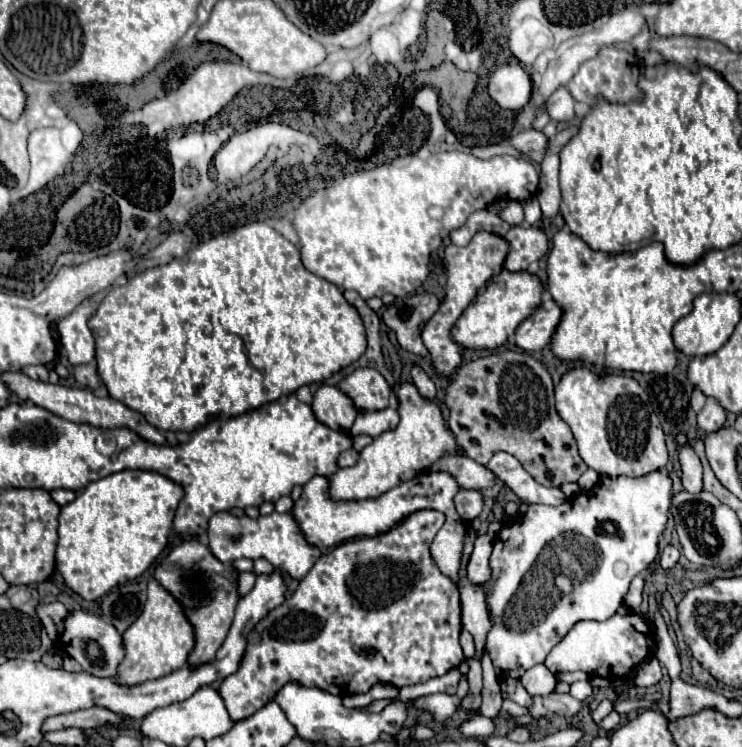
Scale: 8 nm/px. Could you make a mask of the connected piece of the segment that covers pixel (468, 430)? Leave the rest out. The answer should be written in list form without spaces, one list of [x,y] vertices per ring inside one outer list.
[[[506,349],[464,363],[446,389],[446,405],[450,409],[448,425],[456,435],[460,447],[468,457],[482,465],[488,463],[488,457],[492,457],[492,453],[506,451],[514,455],[522,463],[522,467],[544,487],[558,487],[564,481],[578,481],[578,477],[588,469],[578,453],[570,427],[562,421],[554,407],[554,385],[548,369],[542,361],[534,359],[526,351]]]

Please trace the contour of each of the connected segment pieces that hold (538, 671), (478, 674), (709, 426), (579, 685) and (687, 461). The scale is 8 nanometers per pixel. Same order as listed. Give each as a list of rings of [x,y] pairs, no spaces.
[[[536,665],[520,677],[520,683],[530,695],[550,695],[556,687],[556,677],[546,669],[546,665]]]
[[[468,659],[469,671],[467,673],[469,682],[469,691],[474,694],[480,694],[483,688],[482,667],[480,661]]]
[[[712,397],[706,399],[706,405],[702,407],[702,411],[698,413],[698,425],[706,431],[712,433],[716,429],[720,429],[726,421],[726,411],[720,407],[720,403]]]
[[[577,681],[571,684],[570,692],[574,698],[585,701],[588,697],[592,696],[592,686],[587,681]]]
[[[678,433],[674,437],[680,453],[680,465],[682,465],[682,485],[688,493],[700,493],[702,491],[702,465],[696,455],[696,451],[690,447],[688,437],[684,433]]]

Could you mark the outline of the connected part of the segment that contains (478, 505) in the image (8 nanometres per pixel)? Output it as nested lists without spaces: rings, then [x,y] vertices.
[[[462,489],[458,495],[456,495],[456,509],[458,513],[466,519],[466,521],[472,521],[474,517],[480,515],[484,507],[484,497],[480,491],[474,491],[474,489]]]

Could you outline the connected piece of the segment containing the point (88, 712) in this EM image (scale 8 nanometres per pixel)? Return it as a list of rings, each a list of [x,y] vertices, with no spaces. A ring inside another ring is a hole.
[[[90,707],[84,711],[74,711],[68,715],[54,715],[48,717],[42,725],[42,731],[54,731],[54,729],[64,729],[64,727],[76,727],[76,729],[96,729],[102,725],[124,725],[126,717],[112,713],[110,709],[104,707]]]

